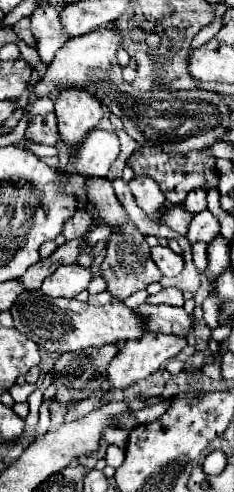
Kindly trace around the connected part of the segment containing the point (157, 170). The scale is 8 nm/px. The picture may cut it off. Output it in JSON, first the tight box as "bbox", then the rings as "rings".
{"bbox":[127,150,217,204],"rings":[[[137,150],[129,160],[127,164],[135,170],[135,174],[147,174],[151,176],[163,190],[165,198],[173,204],[179,204],[185,200],[185,196],[199,188],[199,186],[205,186],[207,190],[209,188],[215,188],[217,186],[217,176],[213,174],[213,158],[209,158],[203,150],[195,150],[191,154],[187,154],[185,158],[171,158],[171,154],[167,152],[161,152],[161,150]]]}

